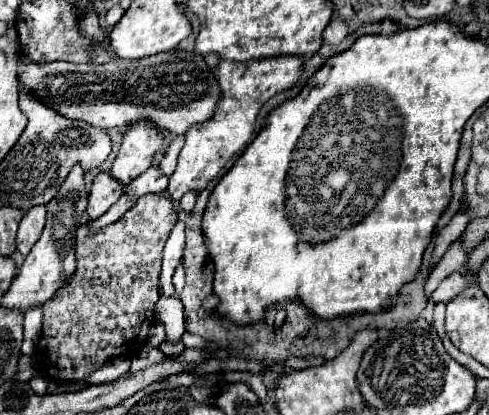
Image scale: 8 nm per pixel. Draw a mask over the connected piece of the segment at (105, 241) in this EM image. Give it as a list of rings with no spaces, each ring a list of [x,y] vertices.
[[[146,194],[132,210],[128,210],[120,220],[102,230],[88,234],[86,224],[76,232],[76,274],[56,292],[56,298],[44,304],[42,336],[38,342],[38,356],[44,362],[44,372],[62,382],[80,382],[96,372],[102,364],[126,356],[132,346],[142,344],[154,324],[154,304],[160,298],[158,278],[162,248],[174,228],[178,214],[172,200],[166,194]]]

